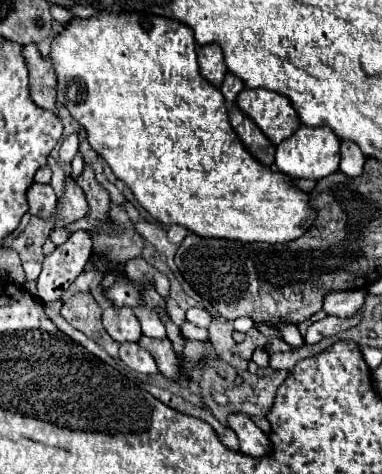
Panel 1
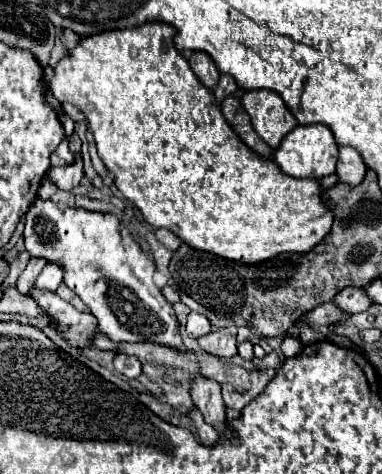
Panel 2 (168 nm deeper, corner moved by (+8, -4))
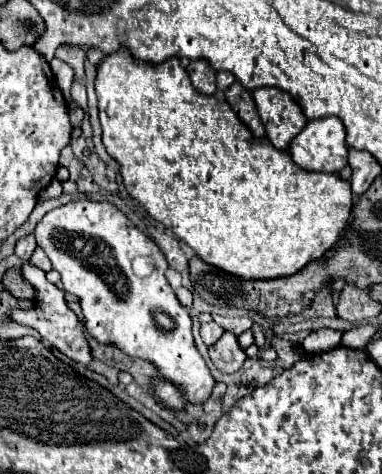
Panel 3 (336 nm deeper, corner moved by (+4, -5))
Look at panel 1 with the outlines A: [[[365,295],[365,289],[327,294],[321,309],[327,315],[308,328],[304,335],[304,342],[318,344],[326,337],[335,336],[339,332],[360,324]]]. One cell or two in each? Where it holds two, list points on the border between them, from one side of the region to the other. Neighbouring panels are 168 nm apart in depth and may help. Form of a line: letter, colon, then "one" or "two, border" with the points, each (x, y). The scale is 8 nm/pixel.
A: two, border (360, 309), (346, 318), (337, 315), (327, 315)

